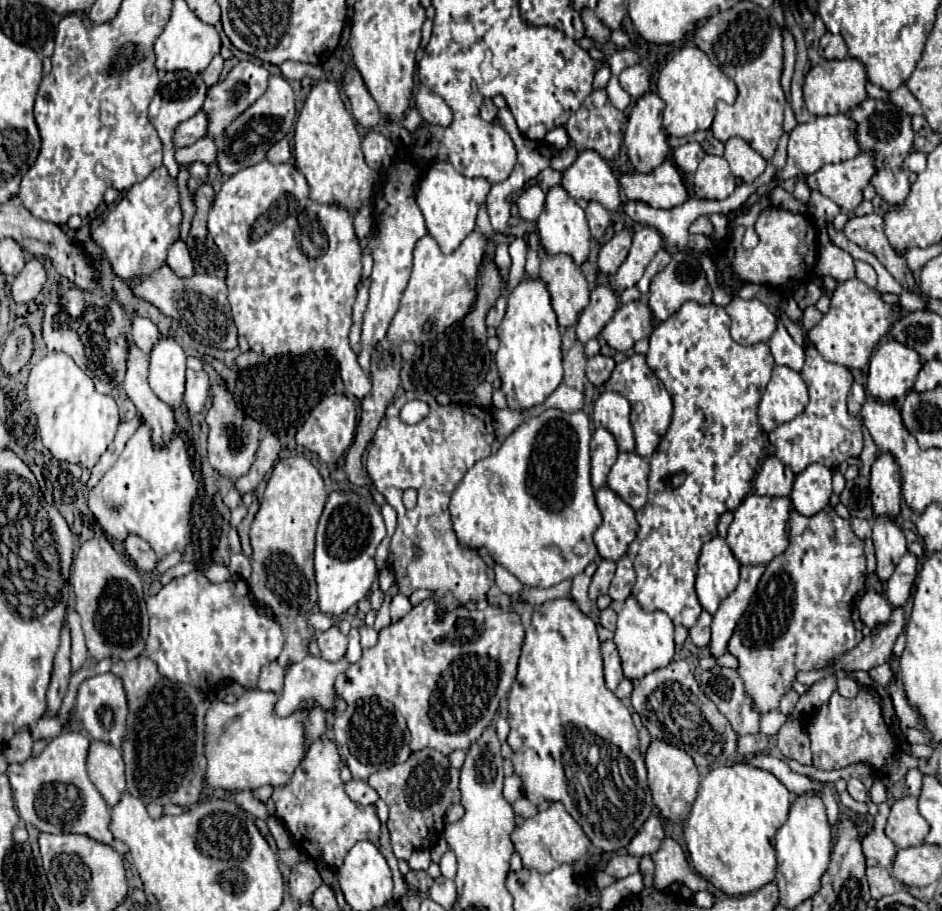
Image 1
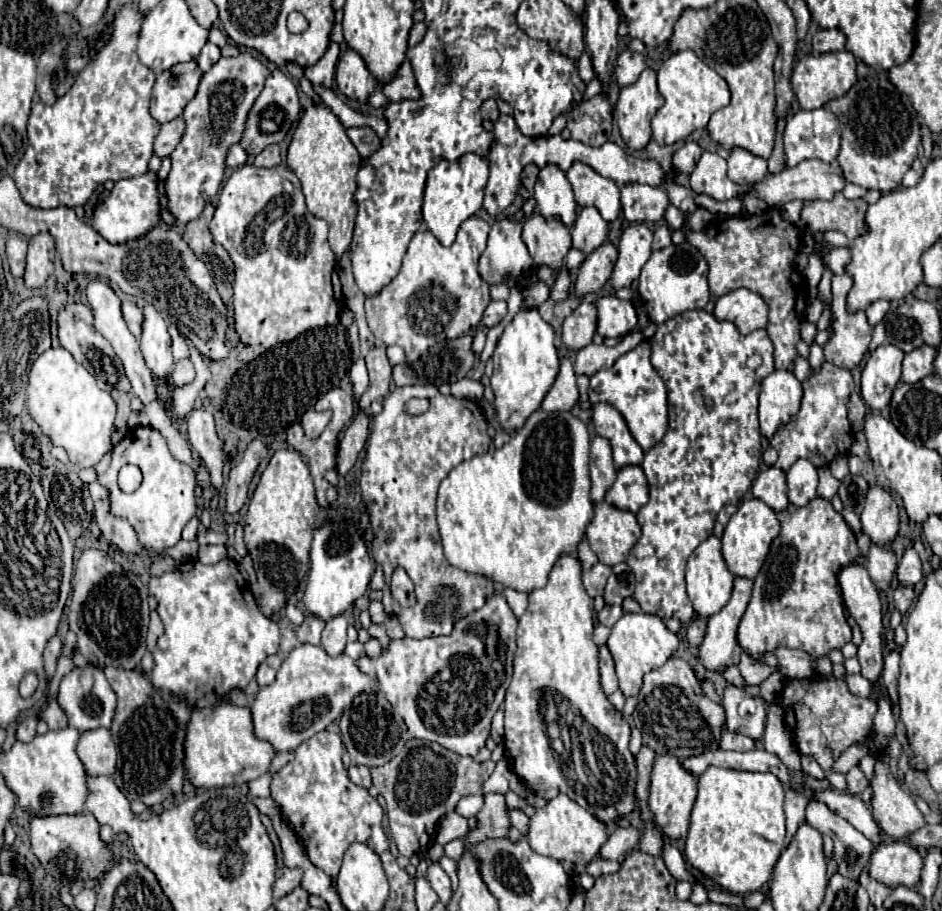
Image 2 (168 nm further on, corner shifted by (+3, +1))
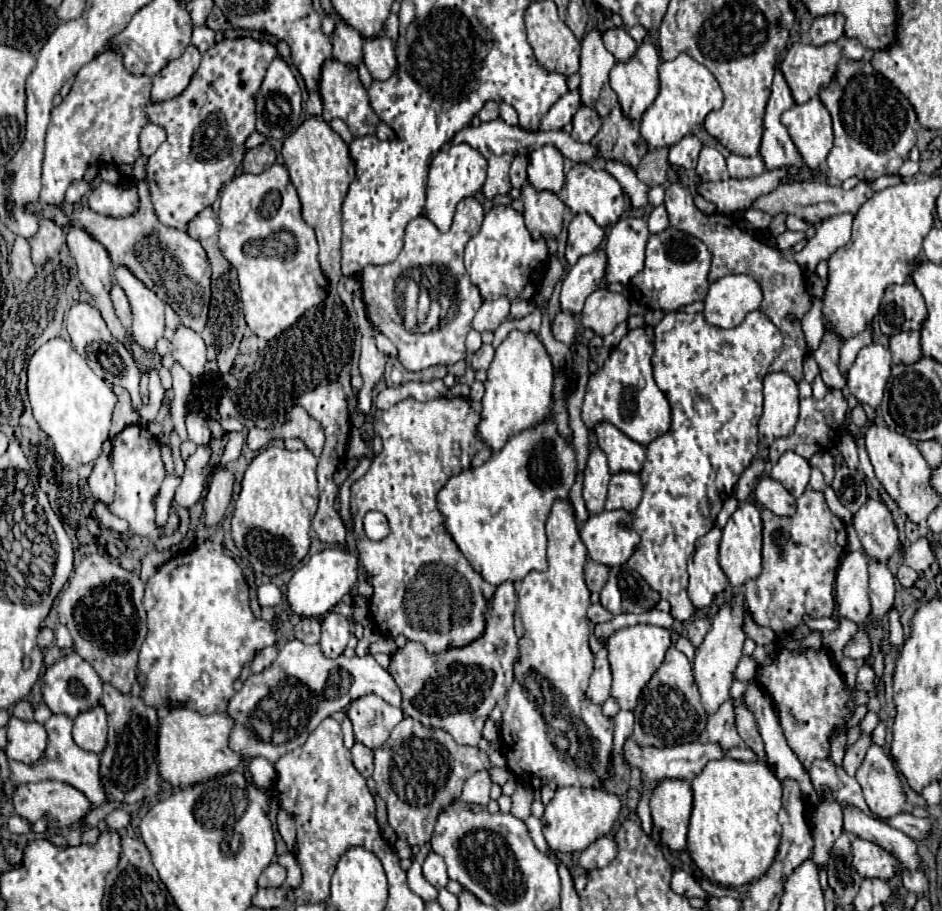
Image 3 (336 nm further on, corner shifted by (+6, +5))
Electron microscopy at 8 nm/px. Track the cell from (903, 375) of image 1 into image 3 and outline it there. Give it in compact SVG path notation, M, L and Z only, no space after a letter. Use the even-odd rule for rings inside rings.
M869 344L859 350L851 366L851 372L847 374L847 386L861 404L877 408L881 404L889 372L891 372L889 350L881 344Z

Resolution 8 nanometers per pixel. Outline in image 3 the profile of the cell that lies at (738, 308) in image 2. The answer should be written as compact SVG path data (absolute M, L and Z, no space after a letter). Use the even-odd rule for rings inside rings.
M731 274L731 276L723 276L721 280L713 282L709 286L709 292L705 296L705 308L703 308L703 316L707 320L707 324L719 326L719 328L733 328L739 326L743 322L743 318L751 312L757 310L759 304L763 300L761 288L759 284L745 274Z

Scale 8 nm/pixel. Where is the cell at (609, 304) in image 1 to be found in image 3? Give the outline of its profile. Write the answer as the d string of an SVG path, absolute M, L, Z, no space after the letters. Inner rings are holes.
M557 312L555 320L551 322L551 332L555 340L563 344L571 344L577 334L577 316L567 314L567 312Z

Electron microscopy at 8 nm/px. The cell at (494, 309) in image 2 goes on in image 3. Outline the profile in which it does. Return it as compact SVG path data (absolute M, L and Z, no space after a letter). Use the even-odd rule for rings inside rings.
M505 296L491 302L483 302L483 306L477 310L473 318L473 328L477 332L483 332L483 330L495 332L497 326L507 320L507 316L509 316L509 300Z

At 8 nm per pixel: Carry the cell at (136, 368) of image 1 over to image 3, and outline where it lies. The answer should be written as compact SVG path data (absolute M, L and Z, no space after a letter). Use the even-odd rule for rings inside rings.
M71 220L71 222L67 224L65 236L67 236L67 246L69 246L69 250L71 250L71 256L73 256L75 262L77 262L79 278L81 278L83 286L91 292L93 302L95 302L95 306L99 308L101 316L105 318L105 322L107 322L109 330L113 332L113 336L115 336L119 342L127 344L127 342L129 342L127 332L125 332L125 328L121 326L121 322L117 320L117 316L115 316L115 312L113 312L111 298L109 298L109 290L111 290L111 284L113 284L113 276L111 276L111 258L109 258L107 250L105 250L103 244L99 244L99 240L95 240L77 220Z

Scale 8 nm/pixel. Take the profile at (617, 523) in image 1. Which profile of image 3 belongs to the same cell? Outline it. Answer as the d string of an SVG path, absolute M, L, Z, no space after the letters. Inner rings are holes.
M603 510L601 514L589 516L589 520L581 528L581 540L589 552L589 558L609 568L625 564L639 546L639 534L633 530L631 514L625 510L613 510L613 512Z

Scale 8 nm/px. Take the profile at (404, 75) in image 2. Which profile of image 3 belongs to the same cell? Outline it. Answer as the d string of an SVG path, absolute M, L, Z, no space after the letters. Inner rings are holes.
M373 36L363 40L363 62L375 80L387 80L395 66L395 48L387 36Z

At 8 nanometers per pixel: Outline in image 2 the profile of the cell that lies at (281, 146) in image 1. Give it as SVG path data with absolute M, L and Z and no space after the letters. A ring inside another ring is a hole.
M270 144L266 146L252 162L254 166L262 166L262 168L272 168L280 164L280 146L278 144Z

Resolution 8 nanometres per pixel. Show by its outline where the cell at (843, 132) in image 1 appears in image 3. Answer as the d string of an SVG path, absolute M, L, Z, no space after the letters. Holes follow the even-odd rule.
M811 98L805 104L795 104L791 110L783 112L781 122L789 130L805 164L819 168L833 146L831 116L821 100Z

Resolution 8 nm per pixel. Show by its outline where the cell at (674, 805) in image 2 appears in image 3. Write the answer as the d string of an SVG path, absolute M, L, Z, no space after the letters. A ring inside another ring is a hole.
M661 780L651 796L653 826L661 834L661 842L681 852L687 844L687 826L691 814L693 792L685 780Z

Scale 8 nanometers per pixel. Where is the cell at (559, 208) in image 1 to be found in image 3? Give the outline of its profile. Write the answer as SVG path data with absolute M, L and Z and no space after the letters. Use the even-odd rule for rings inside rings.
M545 144L543 148L537 148L535 152L529 154L529 166L527 166L529 182L539 190L559 192L565 184L563 164L565 158L555 146Z

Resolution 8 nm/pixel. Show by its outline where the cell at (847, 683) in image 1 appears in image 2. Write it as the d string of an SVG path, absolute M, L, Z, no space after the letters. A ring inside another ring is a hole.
M846 676L846 684L848 684L848 688L850 688L850 692L852 694L856 694L856 696L870 696L872 694L872 686L868 688L868 682L870 680L866 680L864 676Z

